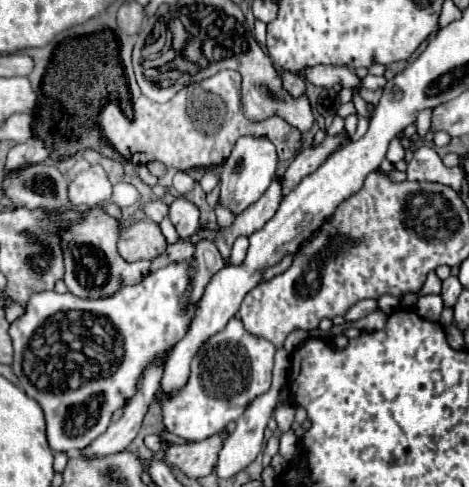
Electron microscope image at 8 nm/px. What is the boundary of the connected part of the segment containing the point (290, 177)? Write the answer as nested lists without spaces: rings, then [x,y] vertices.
[[[340,133],[336,137],[326,137],[324,143],[320,147],[308,147],[308,149],[302,149],[294,161],[290,163],[290,167],[286,169],[286,173],[280,177],[282,179],[282,195],[288,195],[306,175],[314,173],[322,163],[324,159],[346,139],[348,135],[346,133]]]

